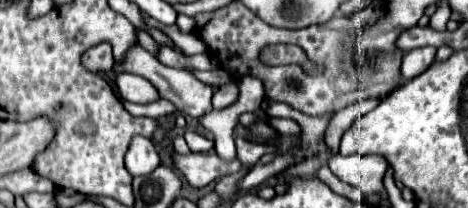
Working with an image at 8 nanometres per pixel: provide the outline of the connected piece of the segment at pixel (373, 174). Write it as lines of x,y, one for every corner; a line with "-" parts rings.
350,154
334,156
328,162
334,176
342,182
360,188
362,192
384,192
384,176
390,168
390,162
380,154

